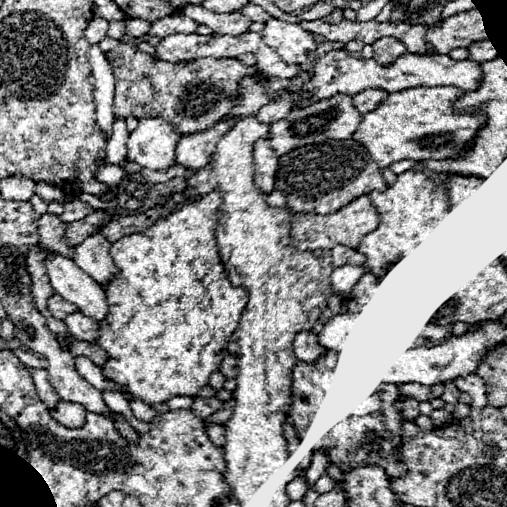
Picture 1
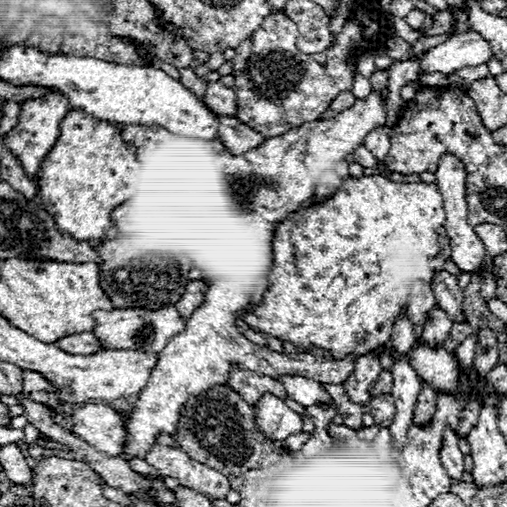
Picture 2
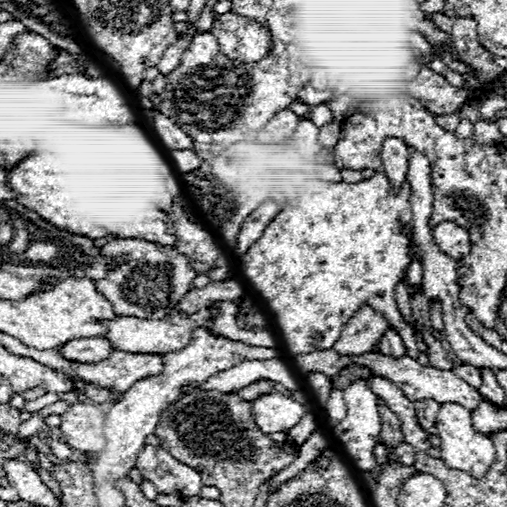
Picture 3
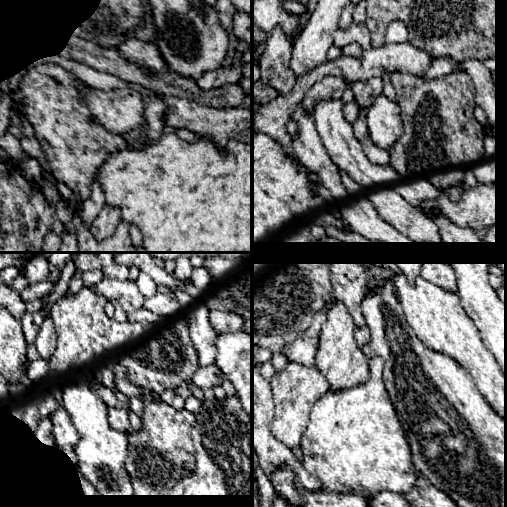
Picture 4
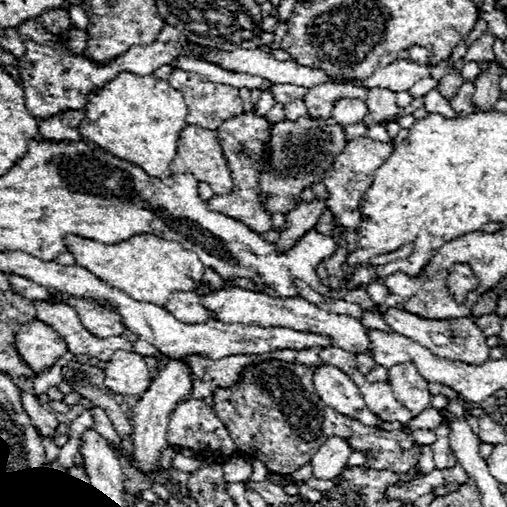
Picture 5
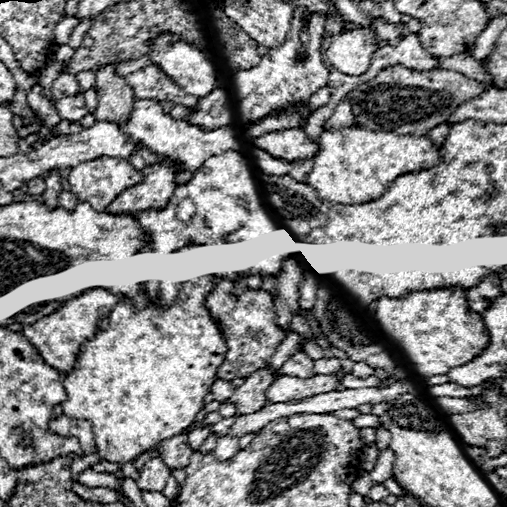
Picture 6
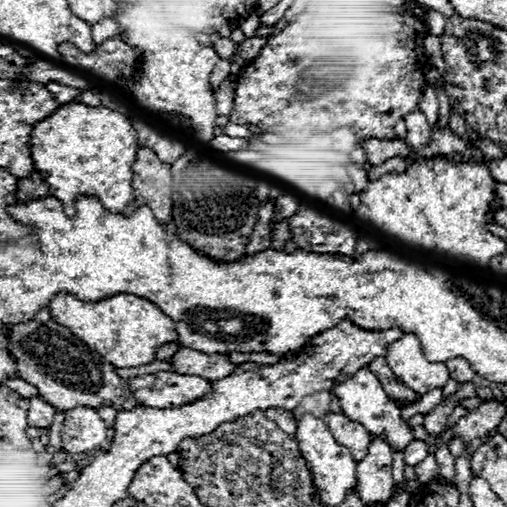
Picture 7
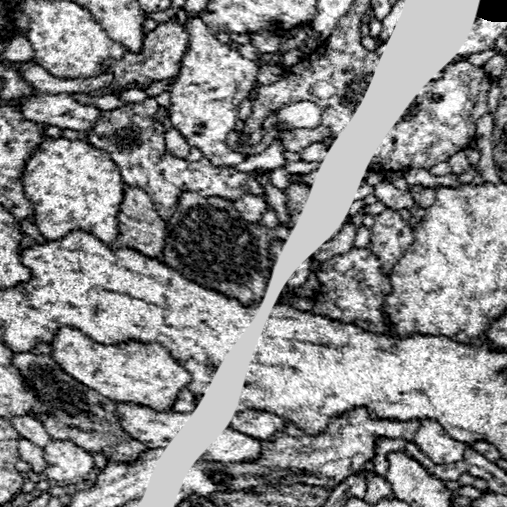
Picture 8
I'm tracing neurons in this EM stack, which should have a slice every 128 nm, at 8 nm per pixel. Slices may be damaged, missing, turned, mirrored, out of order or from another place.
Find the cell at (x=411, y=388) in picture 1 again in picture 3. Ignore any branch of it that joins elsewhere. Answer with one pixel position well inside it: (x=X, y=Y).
(x=170, y=133)

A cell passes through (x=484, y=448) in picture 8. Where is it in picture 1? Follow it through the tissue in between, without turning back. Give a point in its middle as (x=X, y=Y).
(x=58, y=307)

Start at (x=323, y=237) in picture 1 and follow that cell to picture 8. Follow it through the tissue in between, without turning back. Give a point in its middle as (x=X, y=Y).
(x=140, y=227)

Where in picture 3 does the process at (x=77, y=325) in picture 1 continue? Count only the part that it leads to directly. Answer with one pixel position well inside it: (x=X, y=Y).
(x=362, y=335)

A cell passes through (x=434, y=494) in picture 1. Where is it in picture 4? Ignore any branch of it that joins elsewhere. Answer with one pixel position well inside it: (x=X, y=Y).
(x=158, y=453)

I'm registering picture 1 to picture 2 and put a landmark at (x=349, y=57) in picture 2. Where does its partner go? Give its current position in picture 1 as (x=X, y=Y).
(x=319, y=489)

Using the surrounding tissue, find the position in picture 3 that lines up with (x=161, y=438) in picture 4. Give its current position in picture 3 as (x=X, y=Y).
(x=139, y=33)

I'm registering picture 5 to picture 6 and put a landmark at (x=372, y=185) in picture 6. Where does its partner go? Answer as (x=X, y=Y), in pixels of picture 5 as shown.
(x=149, y=252)

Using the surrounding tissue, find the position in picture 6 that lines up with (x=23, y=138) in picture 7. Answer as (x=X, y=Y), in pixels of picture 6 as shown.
(x=500, y=331)

